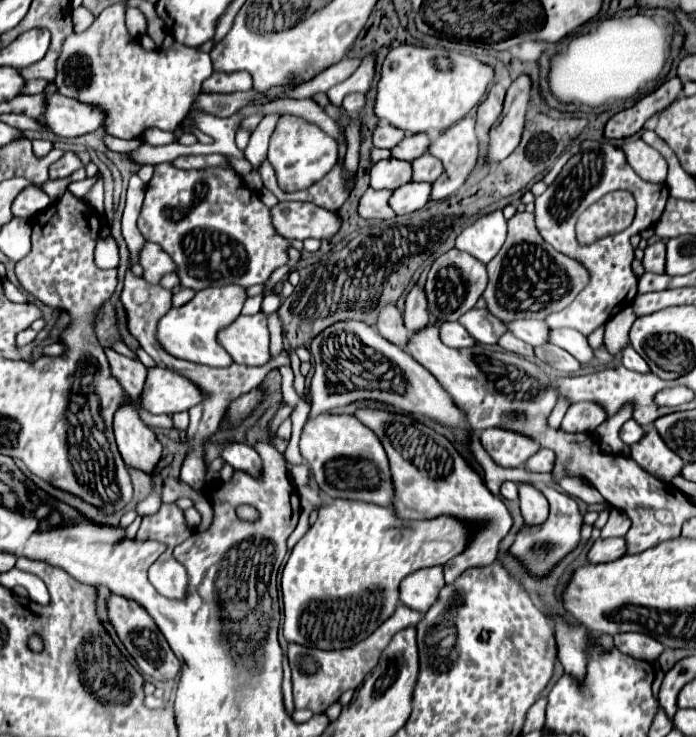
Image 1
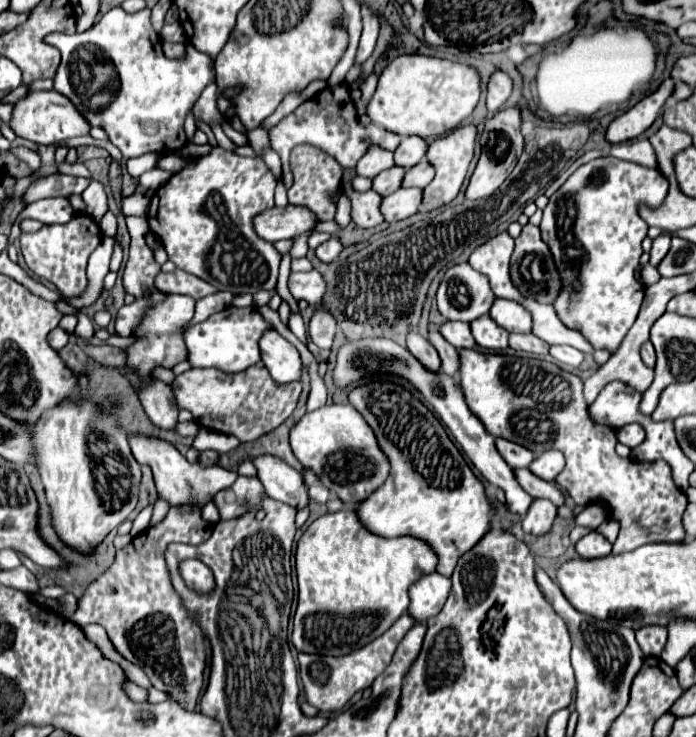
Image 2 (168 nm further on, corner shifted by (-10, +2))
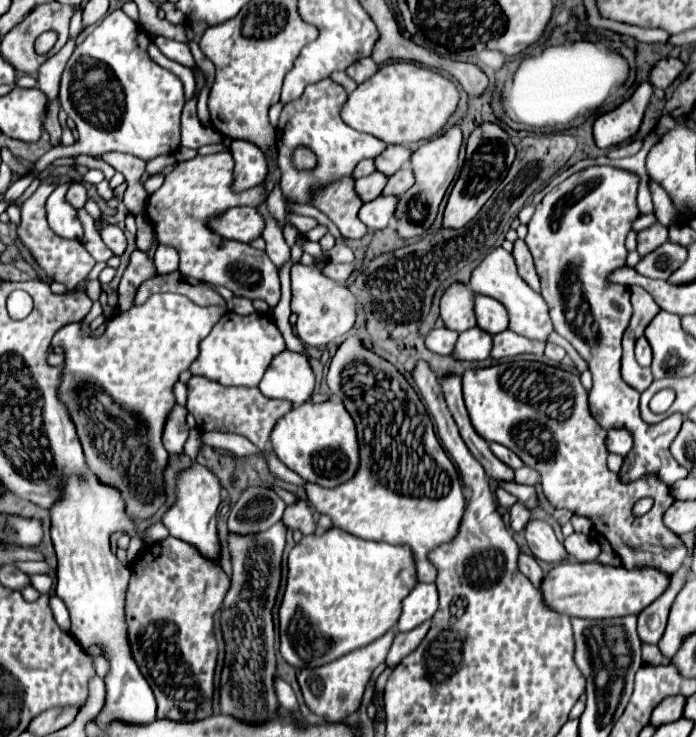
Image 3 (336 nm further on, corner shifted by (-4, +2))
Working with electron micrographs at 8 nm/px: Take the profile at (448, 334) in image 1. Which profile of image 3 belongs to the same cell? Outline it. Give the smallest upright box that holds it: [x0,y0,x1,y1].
[426,327,458,355]

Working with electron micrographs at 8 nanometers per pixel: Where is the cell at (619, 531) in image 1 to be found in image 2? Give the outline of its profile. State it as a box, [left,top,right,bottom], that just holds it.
[596,519,618,543]

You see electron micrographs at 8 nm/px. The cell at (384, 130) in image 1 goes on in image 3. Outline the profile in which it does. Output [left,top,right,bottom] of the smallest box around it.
[276,79,386,205]

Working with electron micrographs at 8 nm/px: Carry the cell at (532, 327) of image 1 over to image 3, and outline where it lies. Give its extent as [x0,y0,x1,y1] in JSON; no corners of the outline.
[474,295,508,335]

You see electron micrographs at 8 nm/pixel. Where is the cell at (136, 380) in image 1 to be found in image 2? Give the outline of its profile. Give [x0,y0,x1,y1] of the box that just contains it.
[138,381,178,431]

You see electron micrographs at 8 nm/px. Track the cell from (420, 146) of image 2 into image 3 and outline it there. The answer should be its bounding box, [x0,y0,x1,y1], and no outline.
[376,145,412,177]

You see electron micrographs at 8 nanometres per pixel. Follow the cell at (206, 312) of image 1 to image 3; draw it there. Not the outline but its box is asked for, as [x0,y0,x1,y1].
[190,311,286,387]

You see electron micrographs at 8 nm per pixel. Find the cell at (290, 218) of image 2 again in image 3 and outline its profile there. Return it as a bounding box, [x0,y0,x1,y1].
[212,207,266,243]

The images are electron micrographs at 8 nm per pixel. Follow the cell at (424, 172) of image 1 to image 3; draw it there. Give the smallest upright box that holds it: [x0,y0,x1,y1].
[382,165,414,195]

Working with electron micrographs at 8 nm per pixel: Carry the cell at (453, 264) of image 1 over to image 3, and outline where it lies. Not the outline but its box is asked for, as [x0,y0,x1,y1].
[440,283,476,333]

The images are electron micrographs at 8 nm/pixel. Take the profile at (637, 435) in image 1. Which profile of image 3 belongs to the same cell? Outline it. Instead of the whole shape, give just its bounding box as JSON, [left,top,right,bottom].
[606,429,632,457]

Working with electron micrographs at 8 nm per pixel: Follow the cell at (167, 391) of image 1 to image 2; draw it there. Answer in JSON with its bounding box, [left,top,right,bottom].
[172,363,302,443]

